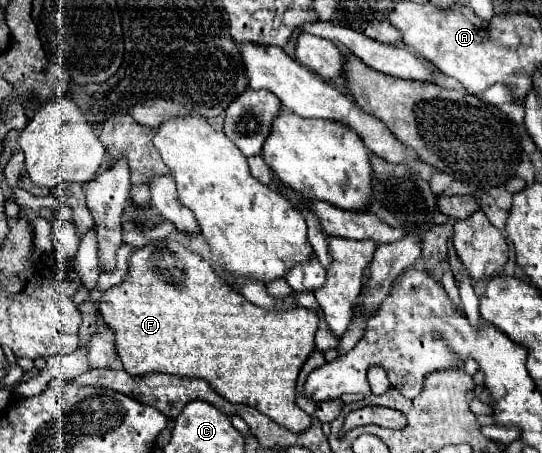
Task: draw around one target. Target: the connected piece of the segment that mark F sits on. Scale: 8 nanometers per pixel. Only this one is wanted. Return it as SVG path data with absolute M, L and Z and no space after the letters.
M162 238L156 244L138 248L128 258L124 280L102 292L98 308L104 322L116 334L116 352L128 374L144 376L158 372L208 380L228 402L248 404L294 434L302 434L310 426L312 418L296 406L296 380L302 364L314 350L314 334L318 328L316 312L306 308L270 312L250 304L242 294L234 292L200 254L172 238Z

